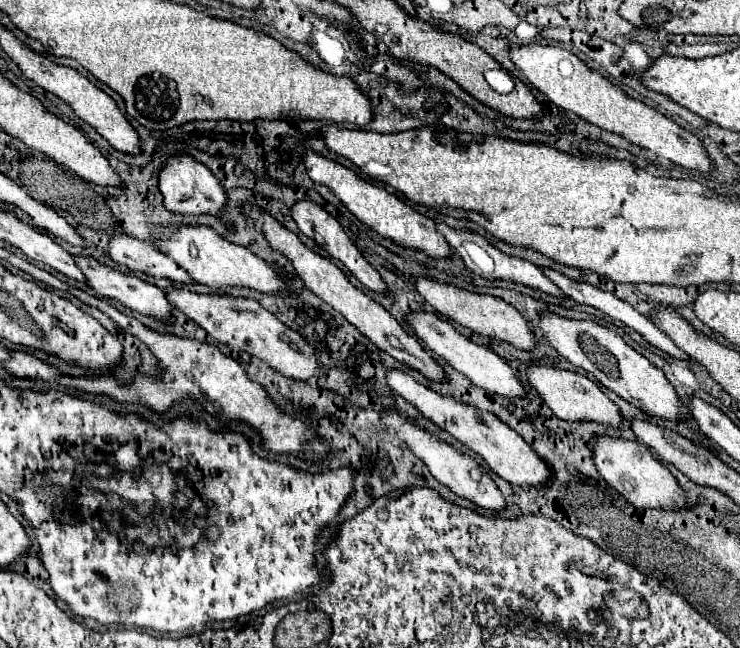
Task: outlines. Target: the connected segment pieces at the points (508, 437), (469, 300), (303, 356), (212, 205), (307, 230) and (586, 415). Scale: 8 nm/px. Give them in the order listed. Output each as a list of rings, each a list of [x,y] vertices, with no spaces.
[[[388,368],[386,382],[394,392],[398,392],[402,398],[412,402],[436,426],[446,430],[456,440],[460,440],[472,452],[480,454],[486,460],[486,464],[492,468],[492,472],[496,472],[504,480],[512,482],[512,484],[520,484],[524,488],[530,488],[530,486],[544,486],[546,480],[550,478],[550,470],[548,470],[546,462],[534,454],[534,450],[522,440],[522,436],[518,432],[514,432],[508,424],[504,424],[492,412],[482,412],[476,406],[464,404],[462,400],[458,400],[454,396],[442,396],[442,394],[430,390],[428,386],[422,386],[420,382],[416,382],[410,374],[406,374],[402,370]]]
[[[418,276],[414,286],[416,286],[416,292],[420,292],[424,296],[424,300],[430,306],[434,306],[442,316],[448,316],[450,320],[454,320],[454,322],[458,322],[458,324],[462,324],[462,326],[478,332],[478,334],[506,340],[506,342],[510,342],[512,346],[516,346],[520,350],[532,350],[534,344],[536,344],[536,338],[530,332],[528,322],[524,320],[524,316],[514,306],[510,306],[508,302],[504,302],[496,296],[476,294],[476,292],[470,292],[470,290],[458,288],[454,284],[438,282],[438,280],[428,278],[428,276]]]
[[[166,288],[164,294],[168,296],[166,300],[174,308],[178,308],[190,320],[202,326],[216,342],[230,344],[234,350],[244,350],[252,356],[258,356],[264,362],[268,362],[274,370],[282,372],[284,376],[310,380],[312,376],[318,376],[322,372],[316,360],[314,348],[310,348],[296,330],[290,330],[288,326],[284,326],[274,314],[262,308],[256,300],[232,298],[232,296],[220,296],[220,294],[198,294],[184,288]]]
[[[184,152],[168,156],[166,164],[160,168],[158,188],[164,196],[164,206],[178,214],[218,214],[226,202],[226,194],[218,178],[202,162]]]
[[[298,200],[298,202],[292,206],[292,218],[294,218],[294,222],[298,224],[298,228],[300,228],[302,234],[306,234],[308,238],[320,242],[320,246],[322,246],[332,258],[340,260],[366,288],[376,290],[376,292],[384,292],[384,290],[386,290],[386,284],[382,282],[380,274],[366,262],[366,258],[356,250],[356,246],[354,246],[354,244],[350,242],[350,238],[346,236],[346,232],[344,232],[342,226],[338,224],[338,220],[336,220],[334,216],[330,216],[324,208],[320,208],[318,204],[314,204],[314,202],[310,202],[310,200]]]
[[[530,364],[526,366],[526,378],[528,384],[540,394],[542,402],[562,420],[596,420],[610,426],[618,426],[622,422],[622,416],[618,408],[612,404],[612,400],[592,380],[578,372],[544,364]]]

